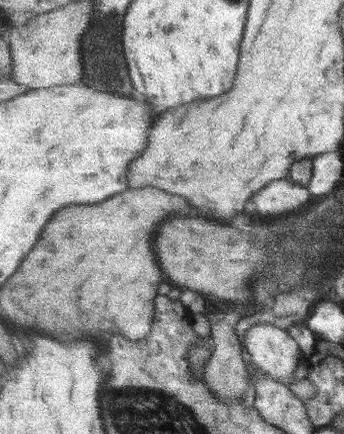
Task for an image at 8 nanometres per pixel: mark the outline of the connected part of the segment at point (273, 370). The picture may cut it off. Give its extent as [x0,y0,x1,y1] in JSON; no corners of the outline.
[244,324,306,387]

